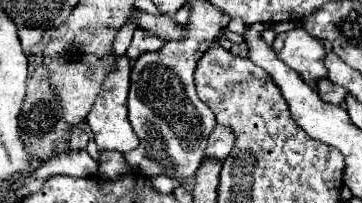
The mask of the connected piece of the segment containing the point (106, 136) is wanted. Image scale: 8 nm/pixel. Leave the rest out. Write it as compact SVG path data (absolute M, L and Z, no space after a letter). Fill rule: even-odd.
M120 56L118 64L114 64L114 72L108 72L106 80L102 82L102 92L98 94L98 100L94 102L92 112L88 114L88 124L92 128L98 150L118 150L124 154L138 146L138 136L134 136L134 130L130 128L128 108L126 108L128 86L130 86L130 68L132 68L130 58Z

